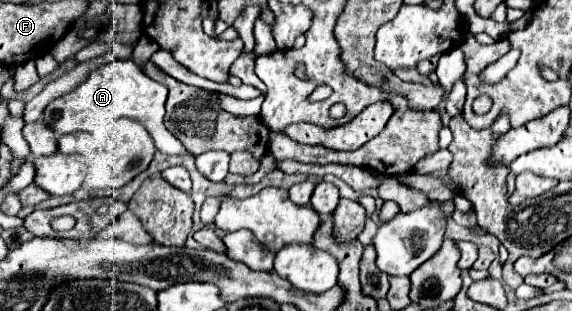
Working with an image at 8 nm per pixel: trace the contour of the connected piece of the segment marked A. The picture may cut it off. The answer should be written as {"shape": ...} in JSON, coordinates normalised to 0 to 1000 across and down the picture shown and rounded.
{"shape":[[[198,193],[170,225],[163,225],[149,264],[131,277],[124,296],[110,302],[96,328],[86,328],[86,341],[75,354],[72,386],[96,424],[96,437],[114,437],[124,424],[159,418],[177,386],[201,386],[212,373],[233,379],[253,405],[253,418],[264,431],[271,476],[285,495],[306,495],[323,502],[330,495],[327,476],[316,463],[313,444],[306,444],[288,412],[288,328],[292,328],[292,283],[271,257],[264,257],[233,193]]]}

